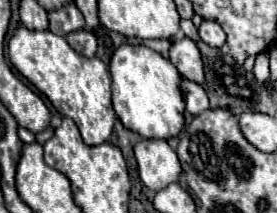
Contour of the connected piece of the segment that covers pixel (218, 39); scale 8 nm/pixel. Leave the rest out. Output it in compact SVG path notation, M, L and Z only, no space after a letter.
M204 20L202 26L198 28L198 32L200 32L200 38L214 48L222 48L226 44L226 34L214 20Z

